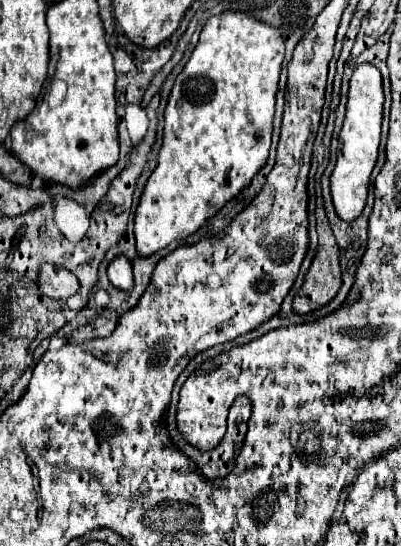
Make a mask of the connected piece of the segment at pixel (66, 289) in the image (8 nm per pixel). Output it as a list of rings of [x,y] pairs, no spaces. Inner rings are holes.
[[[43,263],[39,267],[37,287],[39,287],[41,295],[57,299],[57,301],[65,301],[79,289],[79,281],[65,267],[59,267],[53,263]]]

